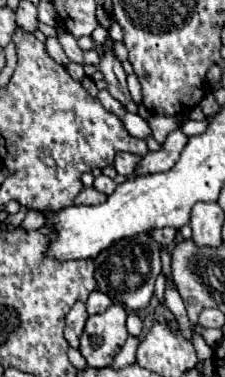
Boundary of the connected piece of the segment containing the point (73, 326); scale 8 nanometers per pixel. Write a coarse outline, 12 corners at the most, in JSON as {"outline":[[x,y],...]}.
{"outline":[[83,302],[67,314],[65,340],[79,348],[79,336],[87,322]]}

